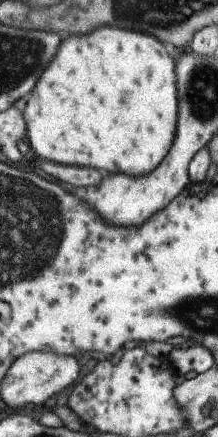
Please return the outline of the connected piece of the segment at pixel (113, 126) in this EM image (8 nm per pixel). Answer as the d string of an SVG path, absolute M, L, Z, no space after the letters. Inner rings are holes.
M99 26L87 34L71 34L66 39L61 39L59 48L55 50L55 56L45 66L45 72L39 74L37 84L26 97L22 117L26 126L25 141L31 147L34 154L47 162L65 164L67 166L89 166L95 170L103 170L107 174L127 174L127 176L143 176L149 174L161 159L167 154L171 142L175 136L175 120L177 120L177 98L175 98L175 61L165 51L163 44L157 38L149 38L149 34L123 30L119 26Z

